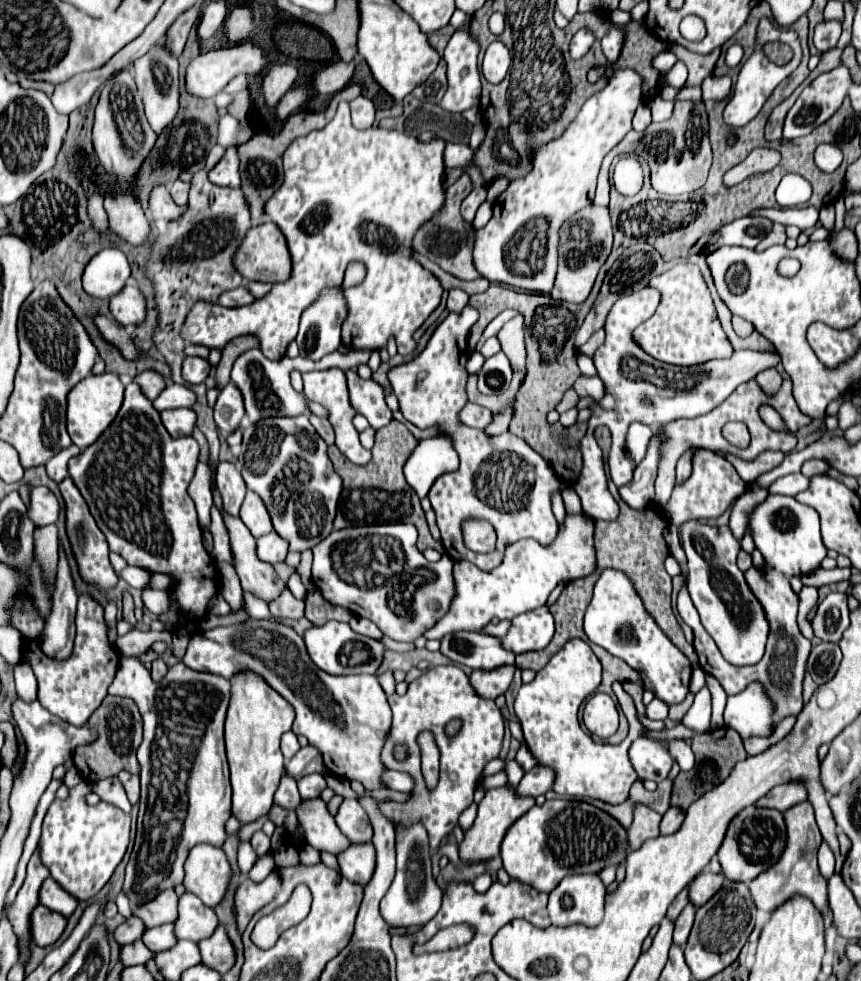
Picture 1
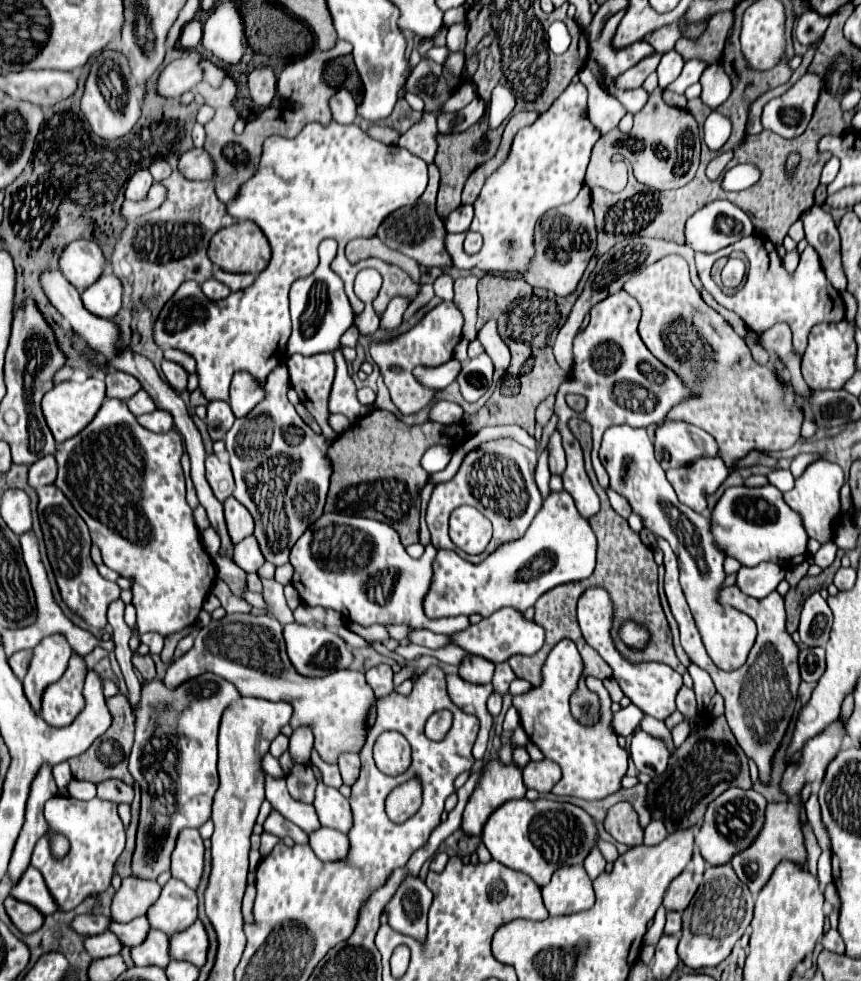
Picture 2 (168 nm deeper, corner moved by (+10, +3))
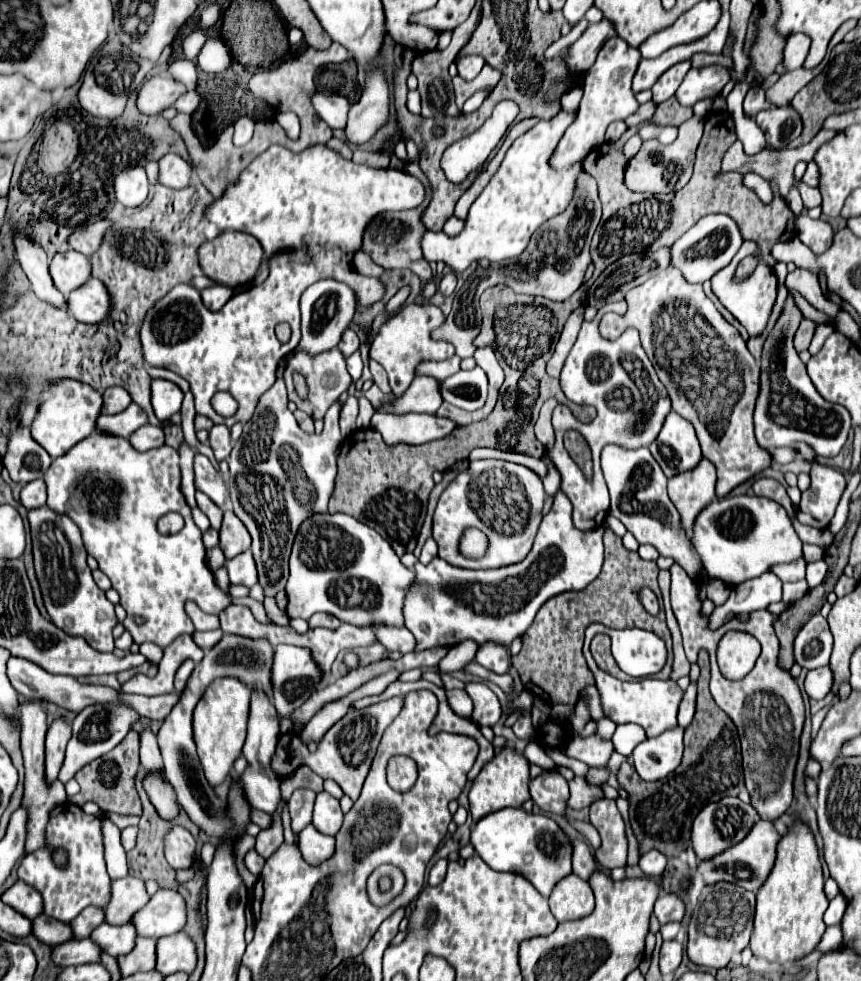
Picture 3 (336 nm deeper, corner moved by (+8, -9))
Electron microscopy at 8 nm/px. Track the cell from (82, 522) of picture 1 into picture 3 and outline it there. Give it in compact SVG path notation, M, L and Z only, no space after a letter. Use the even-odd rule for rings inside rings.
M50 507L32 509L28 513L28 521L32 531L36 575L42 587L50 621L54 621L54 625L70 635L84 637L96 651L112 651L112 627L118 623L118 619L114 613L114 605L92 579L92 571L86 563L88 553L82 543L80 527L70 517L60 515Z

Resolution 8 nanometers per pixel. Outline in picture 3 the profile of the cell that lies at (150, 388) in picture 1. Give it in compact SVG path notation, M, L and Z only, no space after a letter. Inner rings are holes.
M110 387L104 391L104 405L102 405L102 413L114 415L124 411L128 405L132 403L132 397L126 389L122 387Z

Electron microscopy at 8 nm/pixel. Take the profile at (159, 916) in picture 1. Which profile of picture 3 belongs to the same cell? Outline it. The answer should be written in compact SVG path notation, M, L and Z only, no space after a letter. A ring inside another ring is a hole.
M124 877L112 881L112 899L104 909L106 921L110 925L132 923L132 917L150 901L146 885L142 879Z

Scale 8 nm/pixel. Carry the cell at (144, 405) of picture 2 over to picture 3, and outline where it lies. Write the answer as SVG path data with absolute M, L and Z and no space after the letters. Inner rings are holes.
M130 403L122 413L98 417L100 431L114 433L114 435L120 435L120 437L130 437L138 427L142 427L146 423L148 423L146 413L134 403Z

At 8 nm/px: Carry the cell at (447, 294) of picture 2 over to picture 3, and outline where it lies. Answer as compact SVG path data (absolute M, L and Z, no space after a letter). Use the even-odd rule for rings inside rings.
M454 273L444 275L442 281L438 283L438 289L440 289L440 293L442 293L444 297L450 297L450 295L454 293L454 289L456 289L456 275L454 275Z

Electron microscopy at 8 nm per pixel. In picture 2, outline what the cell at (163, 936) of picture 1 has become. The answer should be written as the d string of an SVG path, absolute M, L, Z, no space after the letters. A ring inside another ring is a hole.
M136 917L132 919L130 923L118 923L118 921L112 921L112 925L108 927L120 941L124 941L124 945L128 947L134 947L134 945L140 945L148 931L150 931L150 925L148 925L148 919L146 917Z

